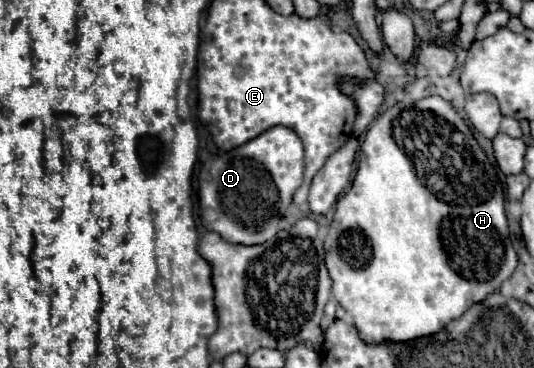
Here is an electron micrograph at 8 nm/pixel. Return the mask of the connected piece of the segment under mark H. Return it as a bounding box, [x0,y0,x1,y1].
[325,100,517,346]

